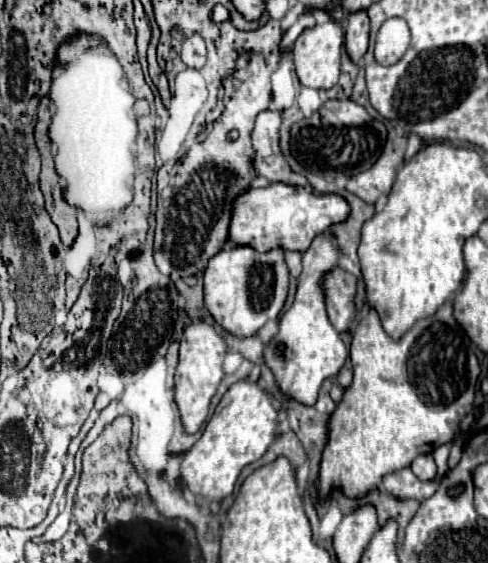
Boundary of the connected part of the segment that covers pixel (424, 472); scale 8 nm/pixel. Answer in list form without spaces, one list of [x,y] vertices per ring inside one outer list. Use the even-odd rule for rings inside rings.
[[[420,455],[420,457],[416,457],[410,467],[412,467],[412,471],[414,471],[414,475],[418,479],[434,479],[436,473],[438,473],[438,467],[436,467],[432,455]]]

